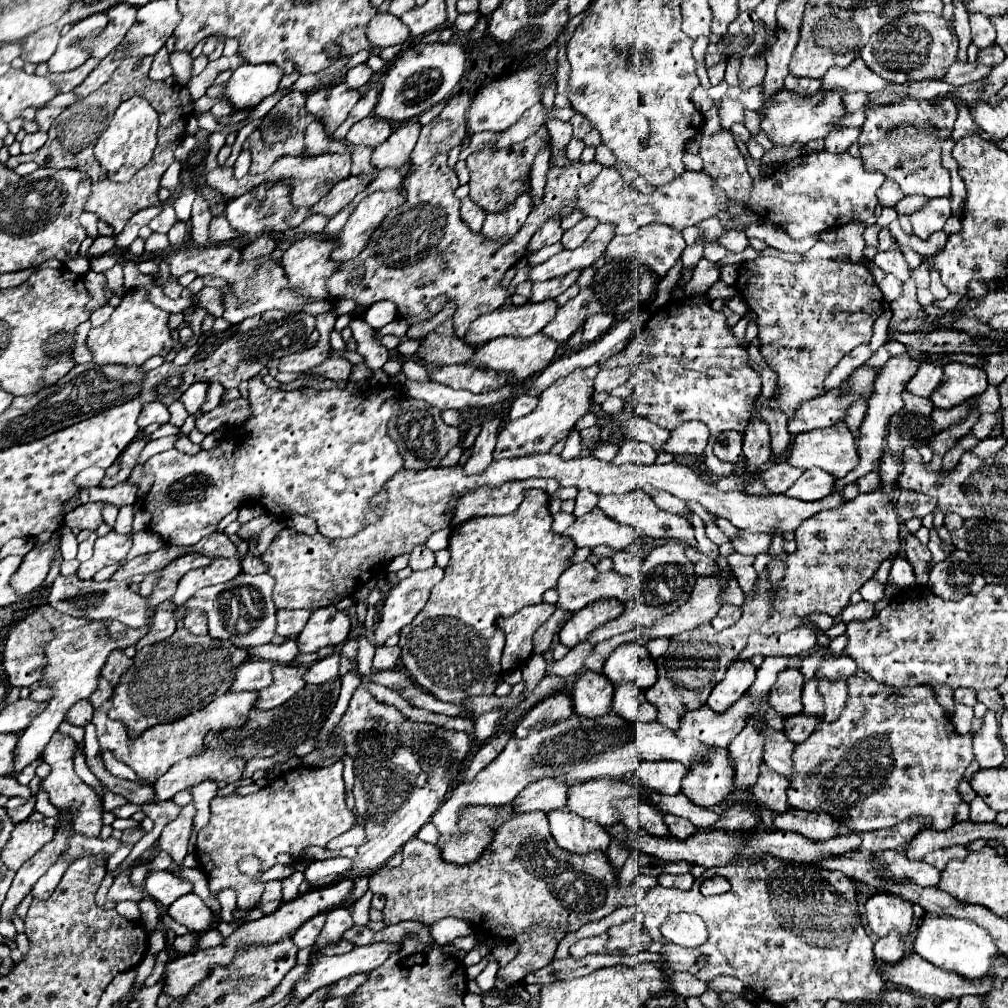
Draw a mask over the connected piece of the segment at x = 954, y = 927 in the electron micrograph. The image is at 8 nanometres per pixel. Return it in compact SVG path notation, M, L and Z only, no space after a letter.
M926 916L918 936L914 940L914 952L920 954L930 964L952 970L966 978L980 978L986 976L986 972L992 966L992 958L998 956L998 948L994 938L986 932L986 928L978 926L974 920L966 918L954 918L954 916Z

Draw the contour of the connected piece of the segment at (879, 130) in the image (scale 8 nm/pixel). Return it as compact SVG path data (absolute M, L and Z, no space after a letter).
M904 98L896 104L866 110L866 120L858 136L864 168L868 172L882 172L888 180L894 180L906 196L950 196L950 174L942 168L940 156L956 118L958 110L950 98L936 98L936 102Z

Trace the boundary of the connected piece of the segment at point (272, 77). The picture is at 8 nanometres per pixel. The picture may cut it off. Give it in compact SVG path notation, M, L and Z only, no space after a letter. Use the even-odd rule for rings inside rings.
M242 64L226 82L218 100L230 102L236 110L248 110L278 90L282 72L274 64Z

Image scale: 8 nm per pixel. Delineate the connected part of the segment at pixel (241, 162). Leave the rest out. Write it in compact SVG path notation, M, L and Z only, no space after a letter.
M242 149L233 166L234 177L240 179L245 176L248 173L250 166L251 154L248 150Z

